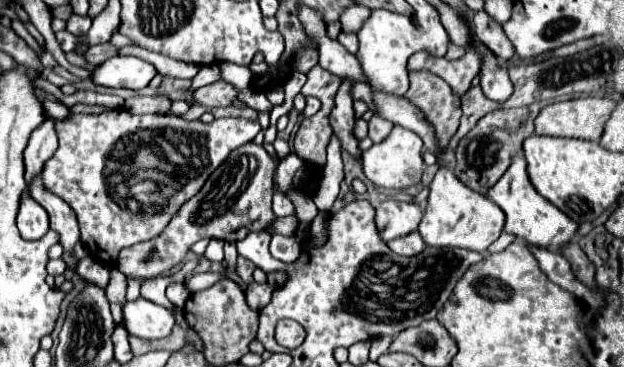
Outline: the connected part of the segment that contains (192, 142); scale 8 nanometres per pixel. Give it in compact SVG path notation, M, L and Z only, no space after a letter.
M116 108L100 116L72 114L66 122L56 122L56 132L60 146L44 164L44 186L76 212L80 242L90 250L90 254L114 266L122 248L162 234L186 202L186 196L192 198L234 148L252 142L260 132L260 124L244 118L216 118L214 122L204 124L200 120L186 122L178 116L134 116L124 108Z

